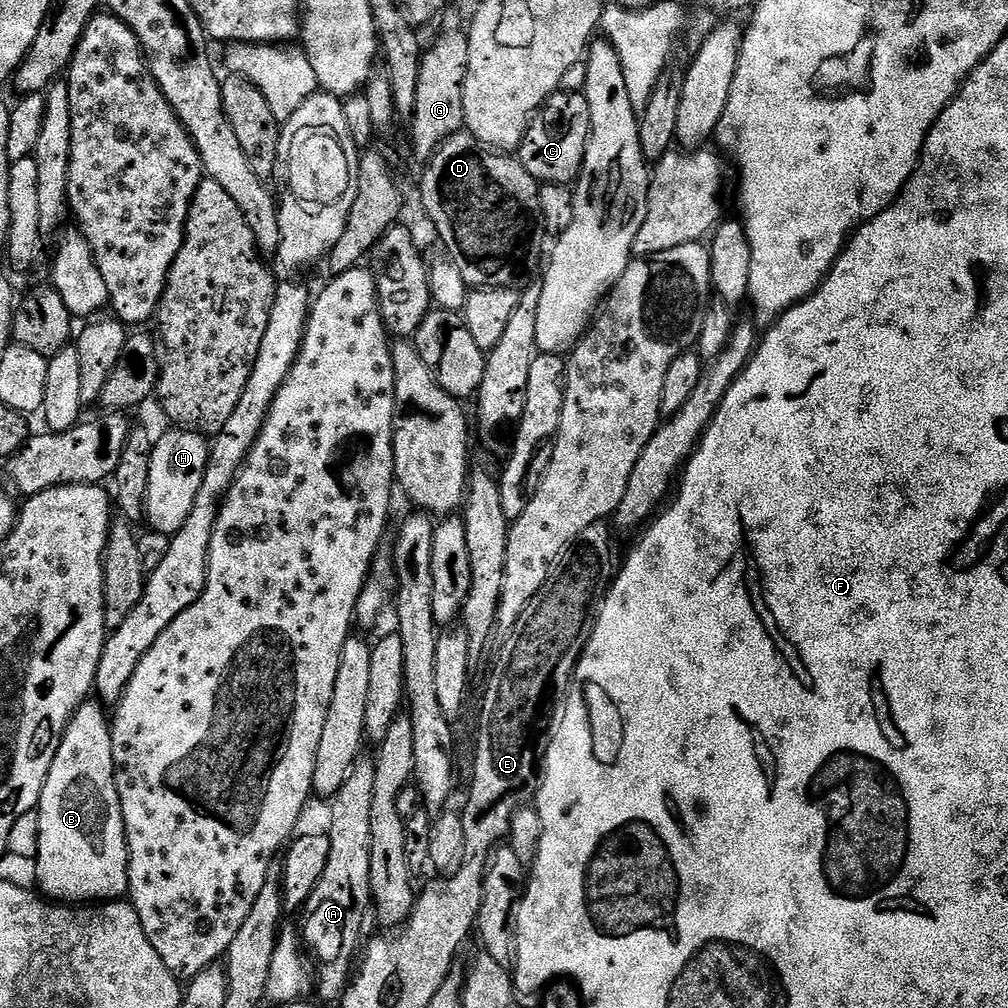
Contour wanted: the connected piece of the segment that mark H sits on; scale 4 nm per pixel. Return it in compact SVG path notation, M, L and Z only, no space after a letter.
M172 430L157 439L150 458L150 490L147 494L146 524L151 531L172 537L182 530L190 510L194 510L194 498L198 498L198 486L206 474L210 444L199 432Z

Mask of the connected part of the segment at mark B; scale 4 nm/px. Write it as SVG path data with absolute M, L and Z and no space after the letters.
M85 702L72 715L64 737L60 739L58 754L50 766L50 774L46 774L46 786L42 786L42 794L38 811L40 813L40 837L38 838L38 854L36 855L36 883L39 891L49 901L63 902L68 906L88 906L93 902L116 902L128 896L128 843L126 842L126 826L122 818L122 806L116 789L116 771L114 770L114 750L112 749L112 730L109 717L106 715L105 705L99 702Z

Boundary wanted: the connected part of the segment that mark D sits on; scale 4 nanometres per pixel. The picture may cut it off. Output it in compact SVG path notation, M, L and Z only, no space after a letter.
M461 130L433 154L425 168L428 169L424 177L418 181L425 212L437 226L439 243L448 251L447 259L461 272L469 289L520 286L532 278L527 276L541 271L546 256L546 233L540 209L541 181L535 180L515 155L489 150L477 144L471 132Z

